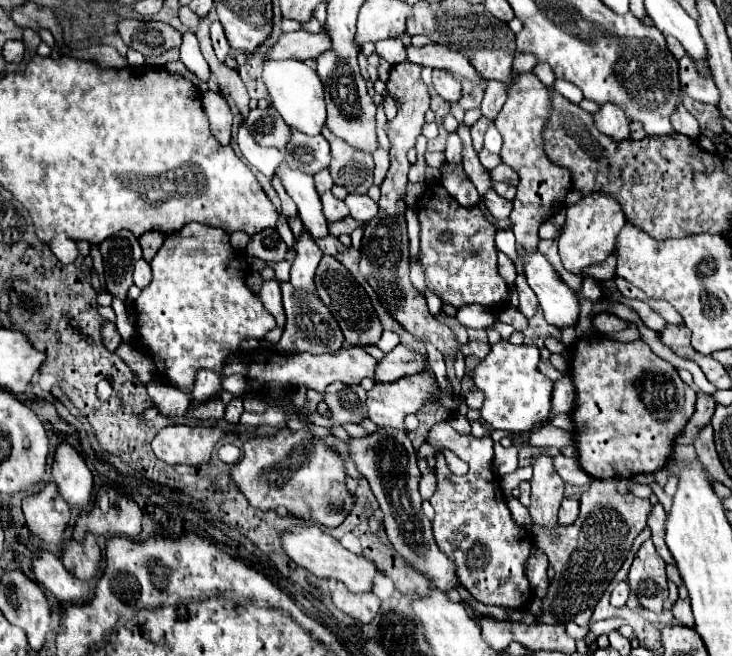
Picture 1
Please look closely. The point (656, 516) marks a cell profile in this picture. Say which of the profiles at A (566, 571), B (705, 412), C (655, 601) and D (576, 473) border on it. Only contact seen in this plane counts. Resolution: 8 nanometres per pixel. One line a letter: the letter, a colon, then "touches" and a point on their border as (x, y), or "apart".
A: touches (649, 515)
B: apart
C: touches (657, 551)
D: apart

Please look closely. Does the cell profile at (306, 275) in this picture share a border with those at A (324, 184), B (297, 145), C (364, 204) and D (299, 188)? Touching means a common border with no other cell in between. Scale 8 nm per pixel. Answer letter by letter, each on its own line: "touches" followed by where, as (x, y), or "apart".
A: apart
B: apart
C: apart
D: touches (309, 234)

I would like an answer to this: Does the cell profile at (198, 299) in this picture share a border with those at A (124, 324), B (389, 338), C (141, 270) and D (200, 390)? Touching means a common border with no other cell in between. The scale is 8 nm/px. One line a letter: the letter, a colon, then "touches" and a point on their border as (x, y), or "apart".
A: touches (135, 331)
B: apart
C: touches (151, 277)
D: touches (195, 381)

